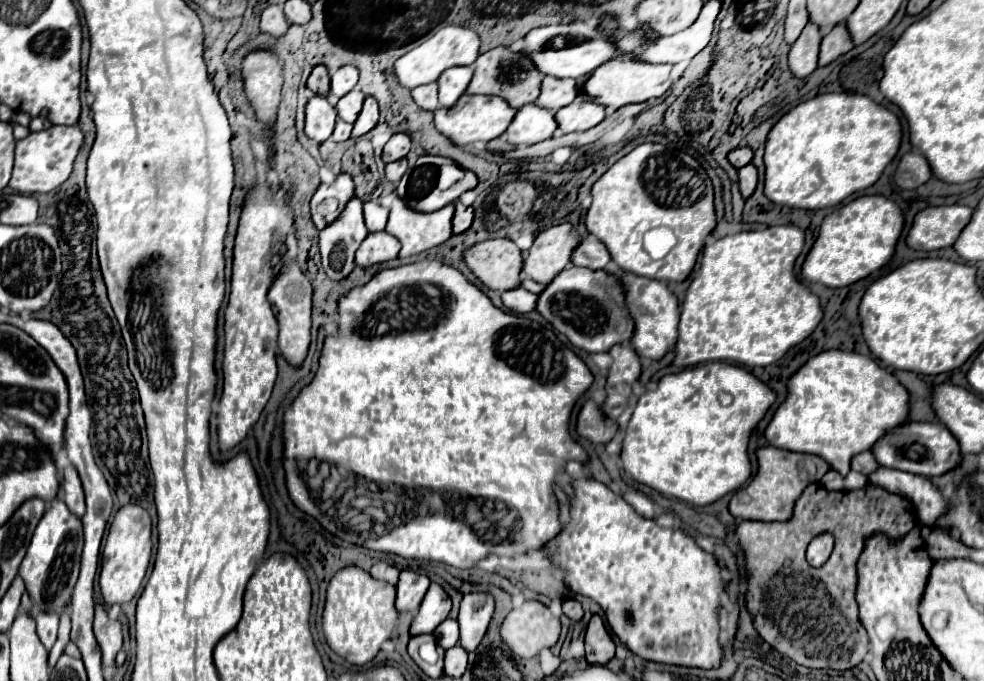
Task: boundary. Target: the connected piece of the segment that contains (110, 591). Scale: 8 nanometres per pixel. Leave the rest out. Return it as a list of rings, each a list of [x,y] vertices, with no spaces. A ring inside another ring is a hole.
[[[134,503],[124,505],[114,515],[114,519],[110,523],[110,529],[108,529],[106,545],[104,545],[104,551],[102,551],[102,569],[100,569],[100,579],[98,579],[102,599],[104,599],[106,605],[128,603],[138,593],[138,589],[142,585],[142,579],[146,575],[148,561],[150,561],[150,551],[152,551],[150,531],[152,531],[150,515],[140,505],[134,505]]]

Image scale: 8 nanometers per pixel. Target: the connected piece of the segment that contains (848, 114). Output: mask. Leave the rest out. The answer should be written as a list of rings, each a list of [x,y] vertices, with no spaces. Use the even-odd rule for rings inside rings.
[[[824,93],[792,107],[770,129],[764,153],[764,193],[772,203],[798,209],[824,209],[842,203],[846,197],[874,185],[884,167],[894,159],[902,129],[898,117],[866,95]]]

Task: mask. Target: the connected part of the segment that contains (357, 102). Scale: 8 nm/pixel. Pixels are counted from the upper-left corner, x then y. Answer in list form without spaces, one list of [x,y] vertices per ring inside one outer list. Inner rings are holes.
[[[352,91],[352,93],[344,95],[336,105],[338,117],[344,119],[346,123],[354,123],[362,109],[362,101],[364,101],[364,93],[360,93],[360,91]]]

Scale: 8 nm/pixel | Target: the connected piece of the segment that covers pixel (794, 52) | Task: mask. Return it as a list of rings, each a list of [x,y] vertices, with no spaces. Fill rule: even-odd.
[[[808,21],[808,25],[792,45],[788,55],[788,65],[796,77],[806,77],[818,67],[820,41],[822,41],[822,31],[816,29],[812,21]]]

